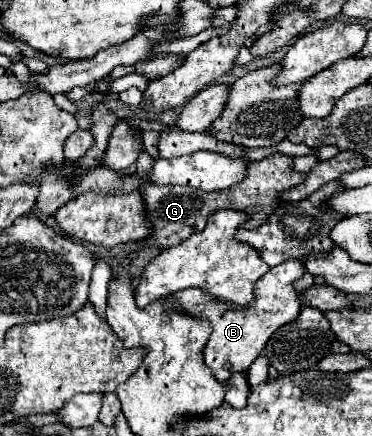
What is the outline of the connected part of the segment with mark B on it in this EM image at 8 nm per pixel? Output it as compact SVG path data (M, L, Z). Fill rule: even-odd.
M288 259L280 265L276 265L274 269L270 269L264 275L264 277L270 277L270 289L262 287L256 293L256 299L254 299L254 303L250 303L250 307L232 307L232 305L220 303L200 289L178 291L174 295L168 295L164 301L174 311L182 311L182 313L188 313L198 319L204 317L212 323L212 337L204 347L204 363L212 369L216 379L226 381L234 373L248 371L248 367L254 363L254 359L262 353L262 349L264 349L266 341L272 337L272 333L278 327L282 327L284 323L290 323L298 317L302 305L298 301L296 289L292 287L292 281L302 277L304 271L306 269L304 269L302 261L298 261L298 259Z

